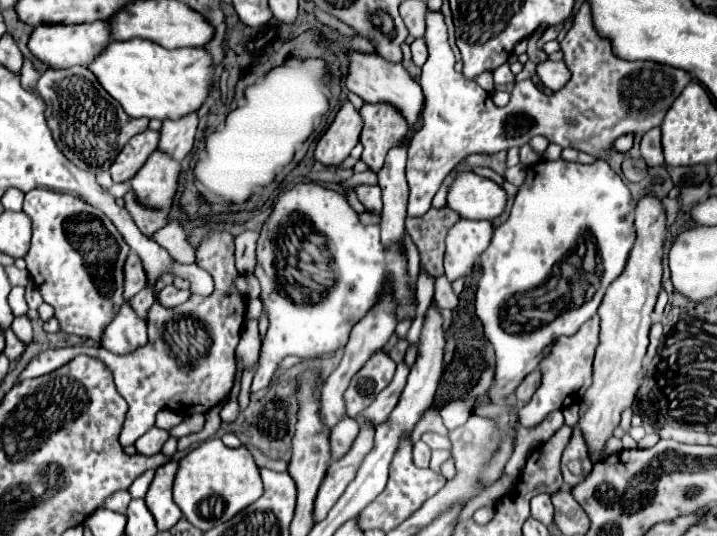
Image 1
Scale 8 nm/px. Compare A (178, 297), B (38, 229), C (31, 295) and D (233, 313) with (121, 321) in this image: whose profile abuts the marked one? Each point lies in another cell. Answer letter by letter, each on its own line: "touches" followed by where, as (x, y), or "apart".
A: apart
B: touches (110, 321)
C: apart
D: touches (129, 352)

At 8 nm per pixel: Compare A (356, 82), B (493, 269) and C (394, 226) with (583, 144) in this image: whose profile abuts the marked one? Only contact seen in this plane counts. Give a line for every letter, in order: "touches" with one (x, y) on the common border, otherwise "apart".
A: touches (424, 99)
B: touches (599, 158)
C: touches (406, 165)

